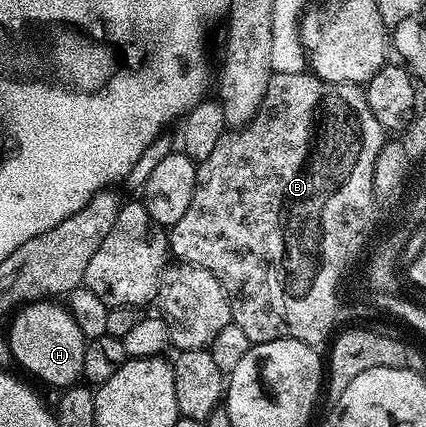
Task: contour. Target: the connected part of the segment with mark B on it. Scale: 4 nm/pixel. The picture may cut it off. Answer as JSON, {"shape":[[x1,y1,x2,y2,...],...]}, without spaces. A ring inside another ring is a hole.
{"shape":[[309,70,295,74,274,72,271,82,267,82,267,94,263,94,261,105,248,124,224,132,215,150,211,150,211,154,207,154,207,158,197,164,197,181,195,194,191,194,191,206,187,206,183,218,172,224,167,232,169,251,180,263,194,264,203,270,211,270,211,274,219,278,233,311,232,323,237,324,239,330,243,330,243,334,247,334,250,345,272,340,298,340,304,344,321,346,325,344,322,337,331,336,334,331,329,327,334,314,334,280,337,279,344,254,361,236,361,227,373,212,375,158,379,158,379,150,386,143,386,129,382,128,379,122,375,122,375,114,371,114,371,106,367,106,365,93,358,85,332,84,320,80]]}

